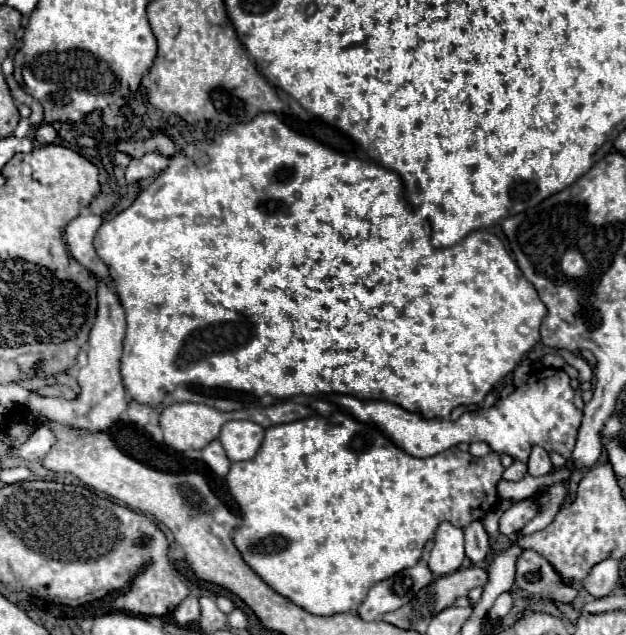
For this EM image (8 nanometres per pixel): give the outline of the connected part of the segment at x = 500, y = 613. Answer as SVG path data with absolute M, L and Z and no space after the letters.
M502 593L496 599L494 607L490 609L490 619L502 619L510 609L512 609L512 595L510 593Z

